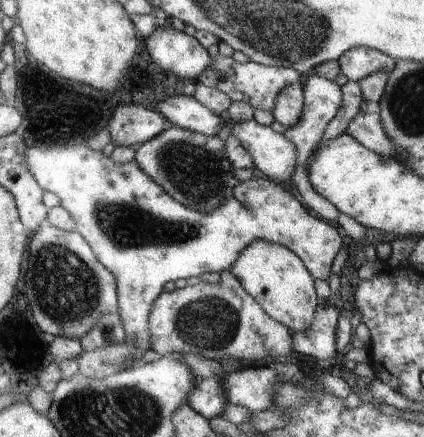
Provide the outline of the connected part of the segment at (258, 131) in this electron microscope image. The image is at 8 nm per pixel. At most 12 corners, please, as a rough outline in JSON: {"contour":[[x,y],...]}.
{"contour":[[226,114],[217,135],[235,136],[255,168],[274,182],[293,175],[290,137],[253,118]]}

